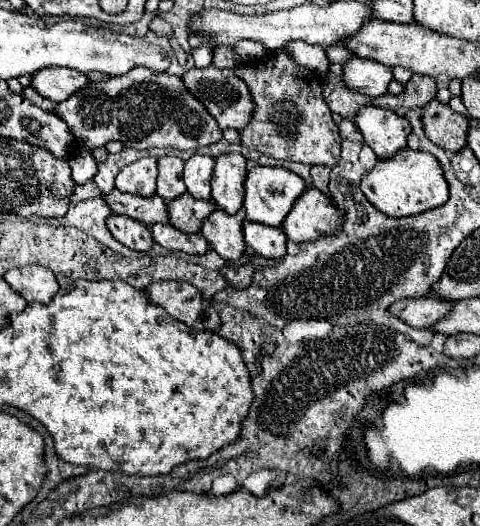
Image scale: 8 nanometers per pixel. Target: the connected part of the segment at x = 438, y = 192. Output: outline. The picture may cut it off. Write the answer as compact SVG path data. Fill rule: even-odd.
M404 147L392 159L378 159L374 169L362 177L360 183L366 199L388 217L410 217L416 213L424 213L448 201L448 183L444 179L442 167L438 159L430 153L412 151Z

